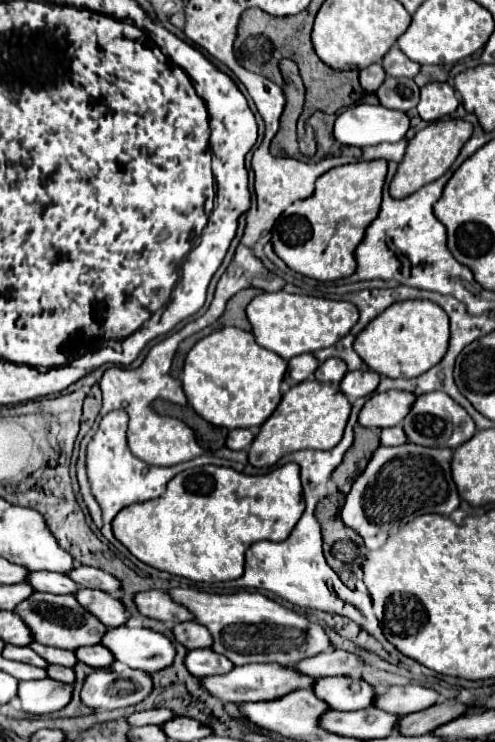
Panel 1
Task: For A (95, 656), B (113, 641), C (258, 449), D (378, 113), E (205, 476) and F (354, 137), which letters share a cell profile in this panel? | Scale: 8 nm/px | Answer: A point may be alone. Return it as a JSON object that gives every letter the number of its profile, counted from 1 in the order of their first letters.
{"A":1,"B":2,"C":3,"D":4,"E":5,"F":4}

